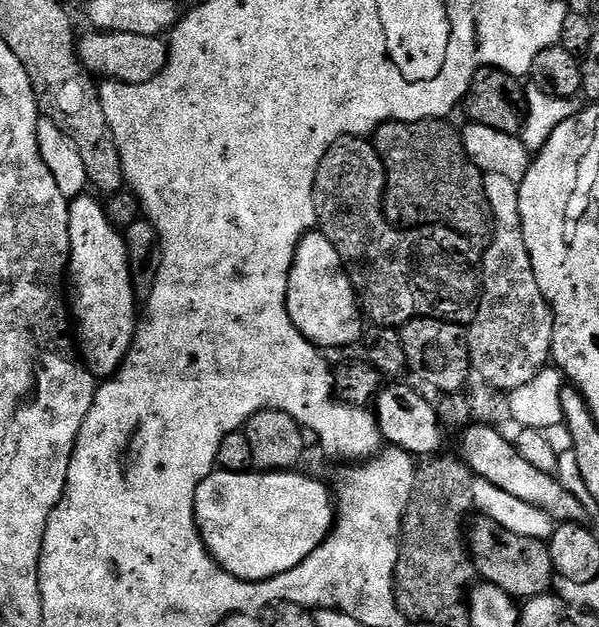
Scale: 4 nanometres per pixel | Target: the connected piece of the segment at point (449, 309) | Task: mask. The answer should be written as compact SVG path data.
M348 136L339 138L325 152L321 164L317 168L315 177L315 211L319 217L317 226L324 236L337 248L337 256L341 256L343 266L347 270L347 275L351 278L351 283L355 289L355 297L359 300L362 313L368 323L376 322L374 325L379 328L402 328L414 318L440 318L443 322L453 322L456 324L470 324L475 321L479 314L479 303L481 301L481 266L477 261L477 254L474 254L473 243L467 238L462 238L455 230L450 230L444 226L429 226L418 230L406 228L396 228L383 217L383 192L387 189L387 177L385 168L379 159L379 153L375 151L374 141L363 136Z

